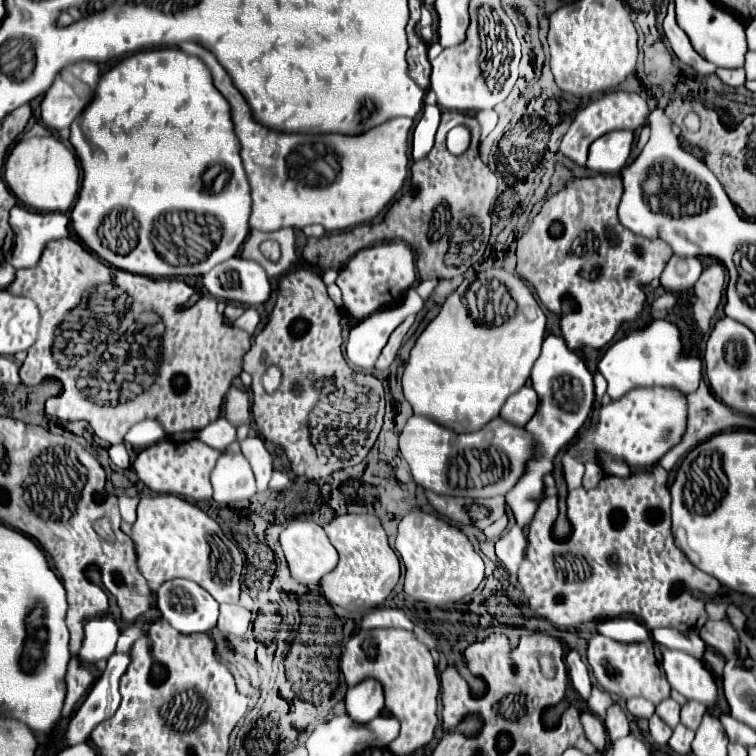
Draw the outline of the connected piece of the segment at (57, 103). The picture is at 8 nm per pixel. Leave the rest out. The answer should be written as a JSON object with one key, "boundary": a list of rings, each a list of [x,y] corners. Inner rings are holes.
{"boundary":[[[77,62],[77,64],[67,66],[63,72],[59,72],[53,86],[47,90],[47,94],[41,102],[43,124],[53,130],[69,128],[71,122],[83,112],[83,108],[89,106],[89,102],[93,100],[97,82],[99,82],[99,66],[95,62]]]}

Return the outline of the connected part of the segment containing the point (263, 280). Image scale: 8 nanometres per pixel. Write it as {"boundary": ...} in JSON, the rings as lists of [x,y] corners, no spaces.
{"boundary":[[[233,256],[201,276],[201,286],[215,298],[257,306],[271,294],[265,270],[251,260]]]}

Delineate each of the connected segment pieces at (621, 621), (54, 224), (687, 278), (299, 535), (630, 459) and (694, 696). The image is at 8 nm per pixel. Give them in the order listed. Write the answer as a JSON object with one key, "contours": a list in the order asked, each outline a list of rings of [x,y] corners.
{"contours":[[[[615,618],[615,620],[605,620],[597,626],[599,634],[611,636],[619,642],[641,642],[647,638],[649,630],[637,622],[635,618]]],[[[15,206],[9,224],[15,232],[15,246],[11,252],[13,268],[37,266],[47,242],[69,238],[69,216],[61,212],[41,214]]],[[[673,256],[663,274],[661,274],[661,284],[667,290],[673,292],[687,292],[693,290],[695,282],[701,276],[701,262],[697,258],[681,258],[681,256]]],[[[293,520],[279,536],[279,544],[285,552],[291,576],[301,584],[319,584],[319,580],[337,566],[337,550],[329,542],[325,530],[313,520]]],[[[657,386],[647,390],[631,390],[625,398],[601,406],[597,426],[587,428],[579,438],[583,450],[581,460],[587,462],[591,456],[597,460],[597,454],[605,450],[625,460],[631,468],[653,466],[669,448],[673,448],[673,444],[681,440],[681,434],[685,432],[685,410],[685,396],[673,388]]],[[[669,650],[669,654],[671,658],[667,656],[663,666],[671,688],[681,692],[687,700],[697,700],[707,708],[713,706],[717,700],[717,684],[713,680],[711,670],[687,652]]]]}

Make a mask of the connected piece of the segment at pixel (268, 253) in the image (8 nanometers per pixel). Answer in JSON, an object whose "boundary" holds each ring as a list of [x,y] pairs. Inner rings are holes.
{"boundary":[[[273,240],[263,242],[263,244],[261,244],[261,252],[263,252],[263,256],[265,256],[267,260],[271,260],[271,262],[277,262],[277,260],[281,258],[279,244],[277,244],[277,242],[273,242]]]}

